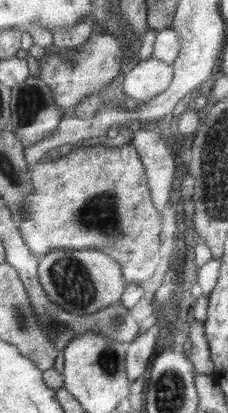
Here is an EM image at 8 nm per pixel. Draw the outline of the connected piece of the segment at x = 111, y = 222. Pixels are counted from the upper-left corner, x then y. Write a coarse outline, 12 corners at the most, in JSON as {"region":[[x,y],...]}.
{"region":[[132,142],[34,165],[32,253],[96,248],[128,283],[161,260]]}

